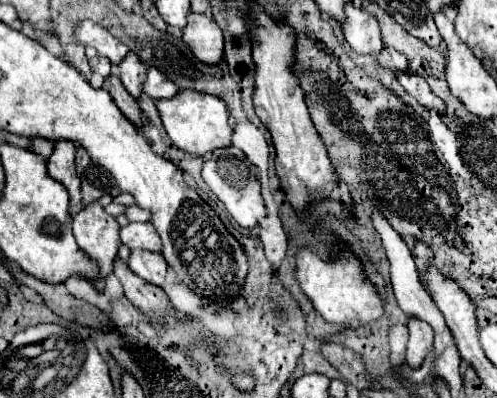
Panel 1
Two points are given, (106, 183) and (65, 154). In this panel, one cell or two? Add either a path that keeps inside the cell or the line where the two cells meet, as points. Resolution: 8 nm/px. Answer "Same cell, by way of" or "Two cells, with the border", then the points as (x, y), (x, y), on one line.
Two cells, with the border (76, 146), (75, 165), (77, 175), (81, 180), (81, 193), (84, 206)

